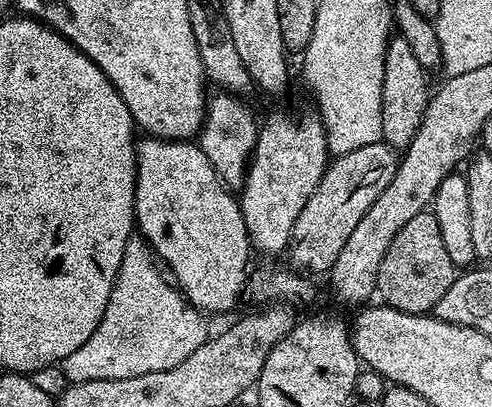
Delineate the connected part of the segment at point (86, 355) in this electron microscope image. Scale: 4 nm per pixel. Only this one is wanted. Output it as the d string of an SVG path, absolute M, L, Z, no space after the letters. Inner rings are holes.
M133 235L126 243L121 268L97 329L76 352L69 353L59 364L68 384L93 380L123 380L125 377L140 376L141 373L175 368L209 337L211 329L207 327L208 318L184 298L182 292L157 266L159 265L151 248L140 236Z

